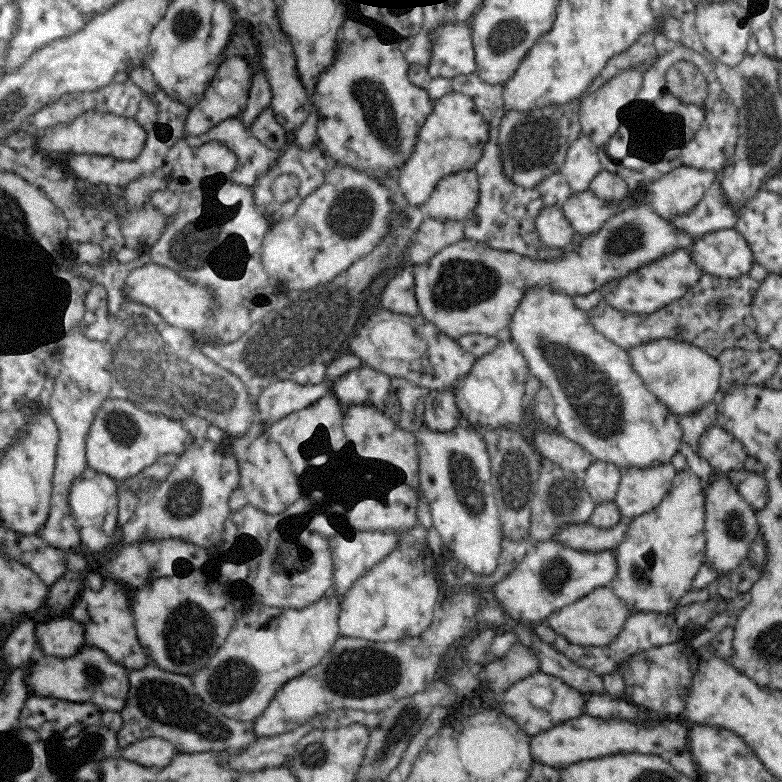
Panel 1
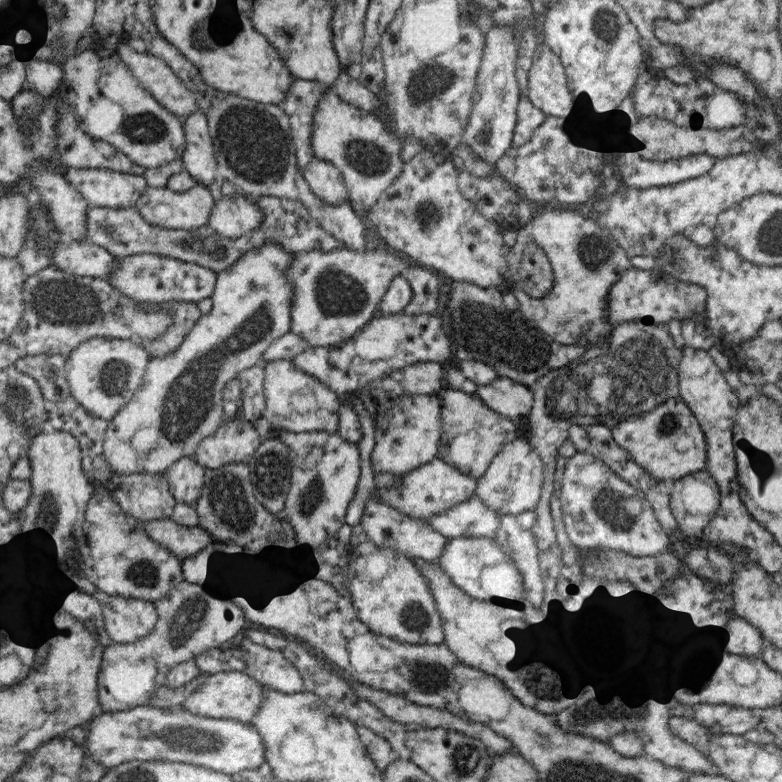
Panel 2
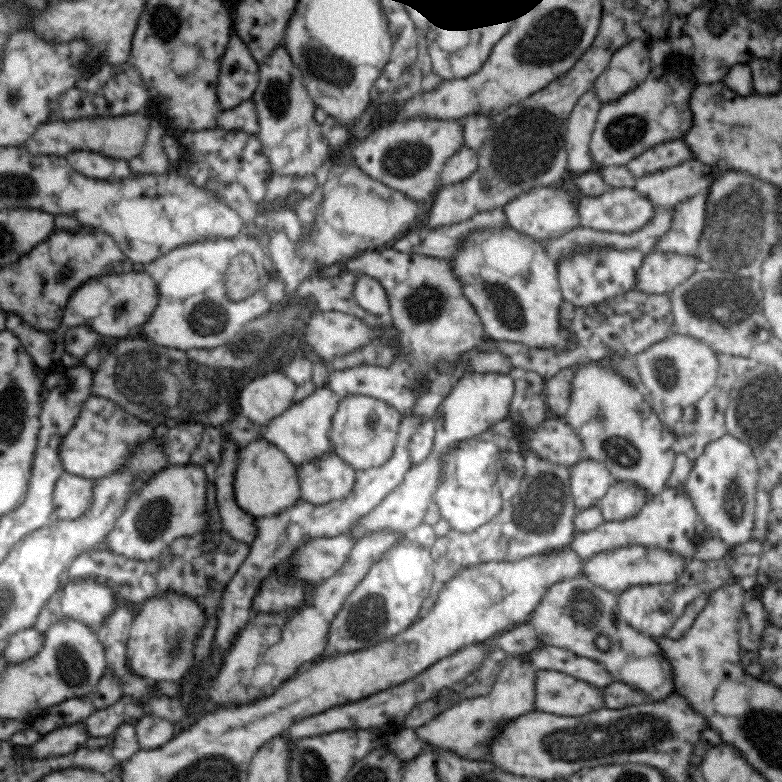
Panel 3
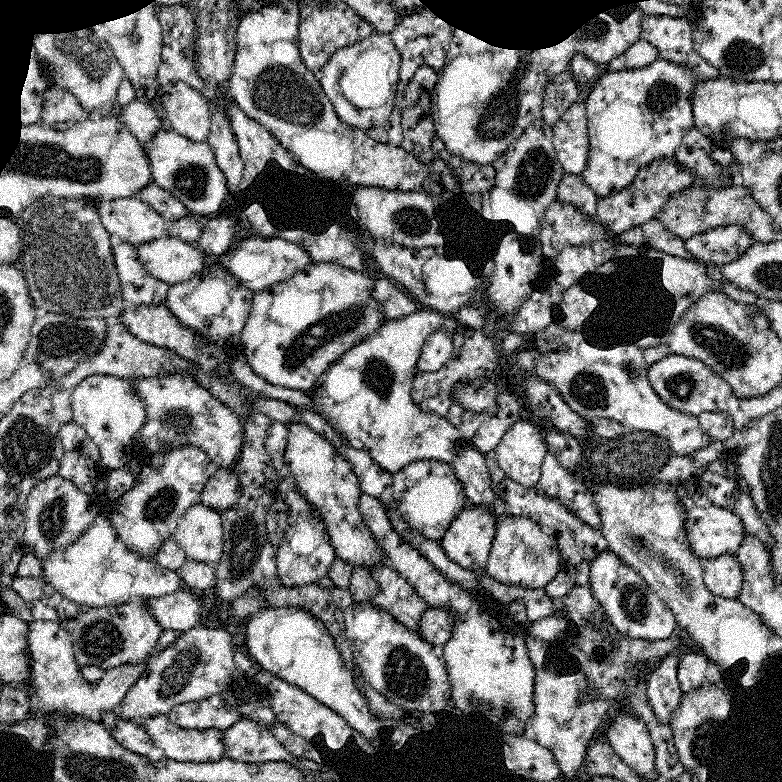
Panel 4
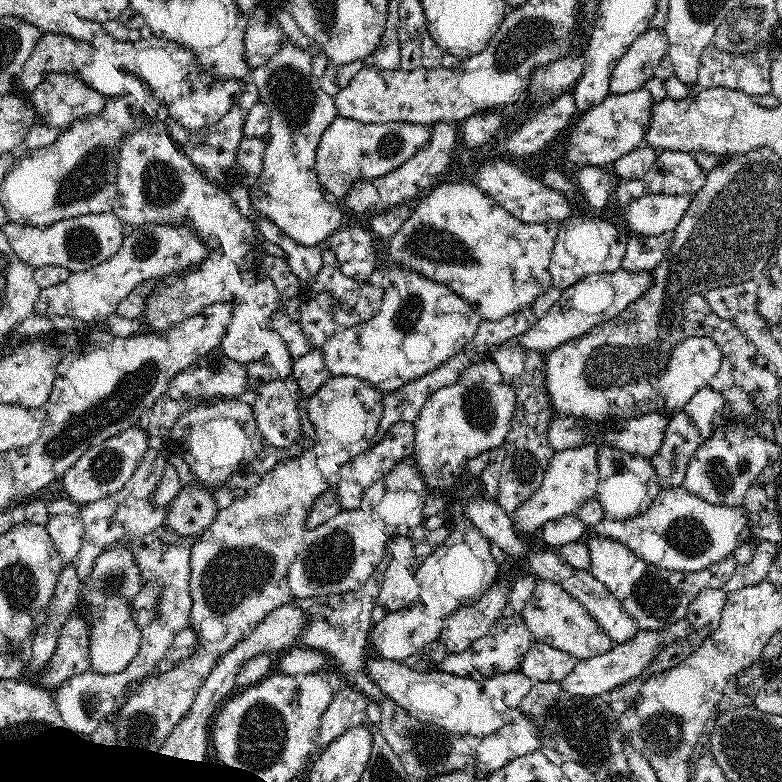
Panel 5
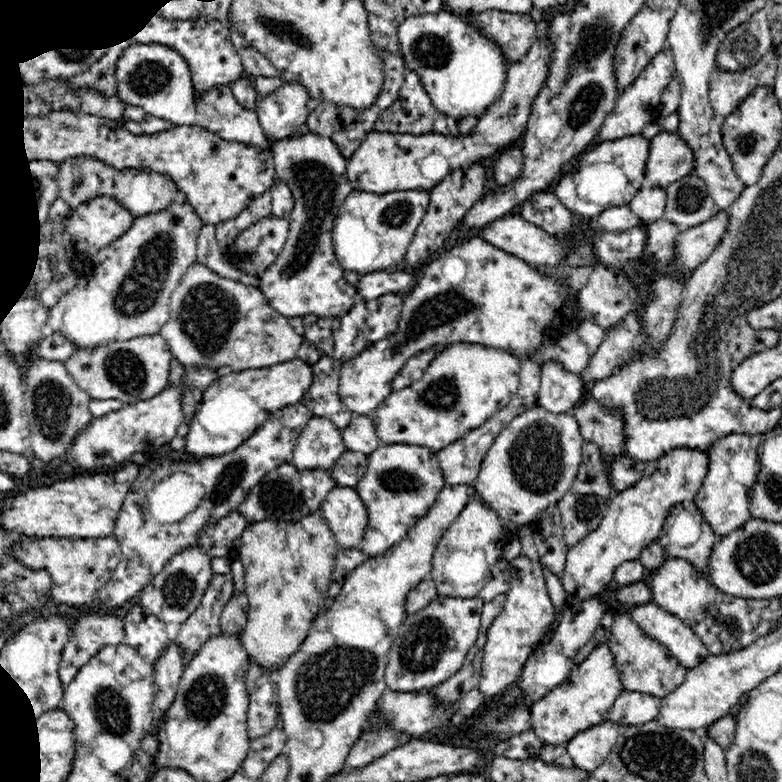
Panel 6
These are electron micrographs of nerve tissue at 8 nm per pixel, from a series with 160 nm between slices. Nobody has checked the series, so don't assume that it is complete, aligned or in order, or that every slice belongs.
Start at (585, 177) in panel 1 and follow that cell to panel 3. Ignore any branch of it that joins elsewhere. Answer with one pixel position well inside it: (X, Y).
(581, 120)

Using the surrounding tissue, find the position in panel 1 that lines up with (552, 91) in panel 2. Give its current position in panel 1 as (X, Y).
(229, 91)

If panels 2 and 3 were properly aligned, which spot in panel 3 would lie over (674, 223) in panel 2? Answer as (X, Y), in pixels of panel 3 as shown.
(107, 223)

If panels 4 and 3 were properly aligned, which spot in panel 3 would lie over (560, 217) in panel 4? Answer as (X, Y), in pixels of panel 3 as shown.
(244, 146)

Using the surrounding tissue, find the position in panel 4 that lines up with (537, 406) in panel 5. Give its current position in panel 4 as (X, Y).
(245, 463)

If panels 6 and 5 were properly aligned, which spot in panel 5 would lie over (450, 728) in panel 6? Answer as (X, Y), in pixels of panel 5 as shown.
(347, 637)

